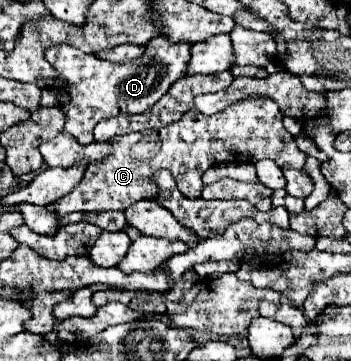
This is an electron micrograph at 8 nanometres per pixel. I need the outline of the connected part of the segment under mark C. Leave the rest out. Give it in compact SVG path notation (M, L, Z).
M248 97L210 117L190 109L180 121L166 125L160 131L148 129L128 133L112 139L110 145L112 155L100 163L88 165L82 181L66 197L54 203L60 217L72 211L124 211L140 199L156 199L158 189L156 183L152 183L152 175L160 169L172 173L184 197L196 199L204 189L202 173L216 163L272 159L282 169L302 169L306 163L306 155L296 147L294 137L282 125L278 105L272 99L262 97Z

